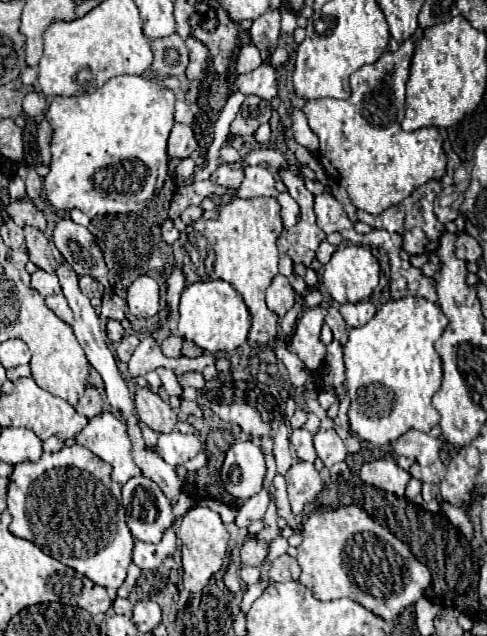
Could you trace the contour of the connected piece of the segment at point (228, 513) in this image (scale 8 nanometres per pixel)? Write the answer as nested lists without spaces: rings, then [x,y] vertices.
[[[204,498],[204,500],[200,500],[200,504],[212,508],[214,512],[218,512],[224,524],[232,524],[234,518],[236,518],[236,510],[234,510],[234,508],[230,508],[230,506],[224,504],[224,502],[218,502],[218,500],[214,500],[214,498]]]

